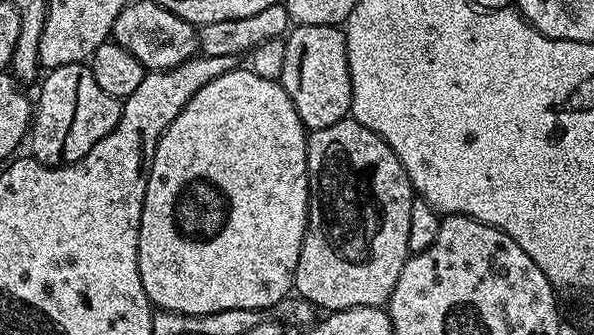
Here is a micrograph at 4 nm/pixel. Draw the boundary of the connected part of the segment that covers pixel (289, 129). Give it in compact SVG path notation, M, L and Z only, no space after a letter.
M236 68L227 74L217 76L209 84L205 84L205 88L201 88L201 92L197 92L197 96L193 96L193 100L189 100L189 104L185 104L185 108L179 113L177 120L173 120L173 124L169 124L169 128L159 138L159 143L155 149L155 155L151 157L151 168L147 172L145 204L141 212L141 228L139 229L139 271L141 272L141 284L145 284L145 292L149 296L152 307L183 314L217 313L223 312L225 309L255 309L267 312L275 308L280 301L292 293L295 284L297 260L301 256L301 244L303 243L303 237L307 231L307 208L309 205L309 195L307 193L308 137L309 134L303 125L303 121L297 116L297 108L293 104L293 100L285 92L283 85L276 81L276 79L274 82L273 79L266 78L263 74L254 74L251 70Z

